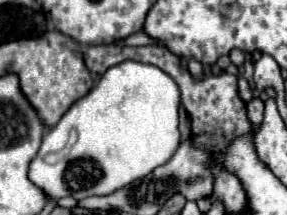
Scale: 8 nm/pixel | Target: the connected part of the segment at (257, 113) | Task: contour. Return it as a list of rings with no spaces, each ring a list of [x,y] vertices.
[[[253,98],[251,102],[247,102],[247,114],[249,114],[249,120],[257,126],[263,120],[263,100]]]

